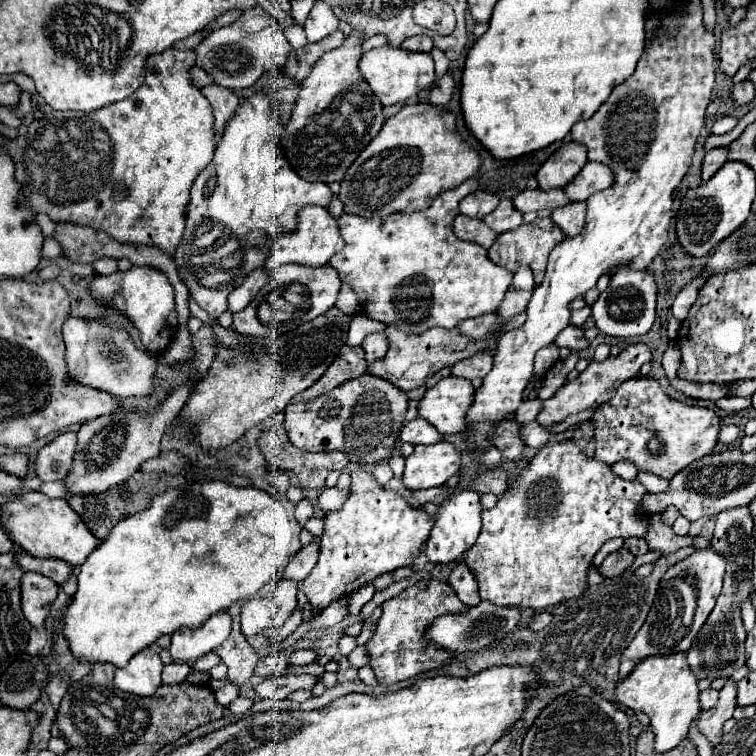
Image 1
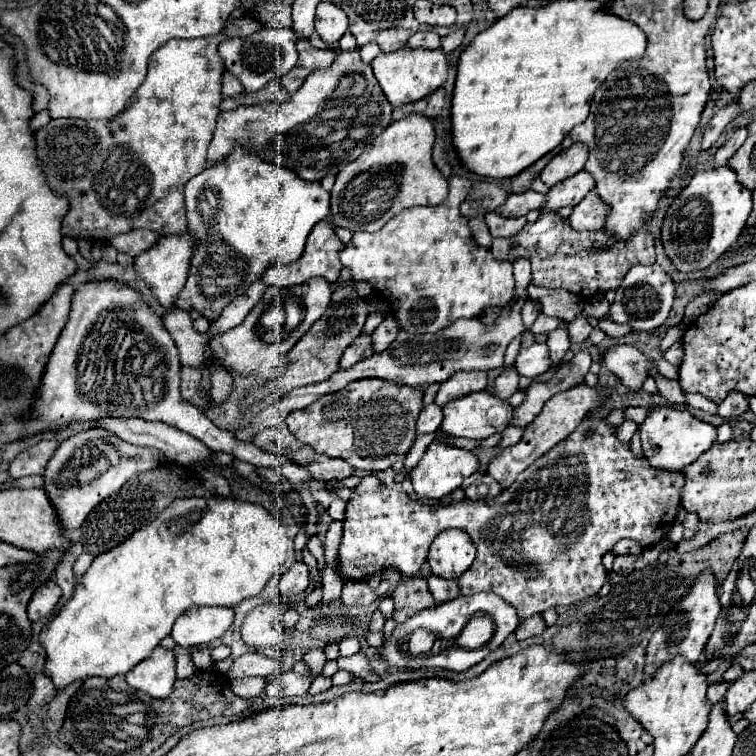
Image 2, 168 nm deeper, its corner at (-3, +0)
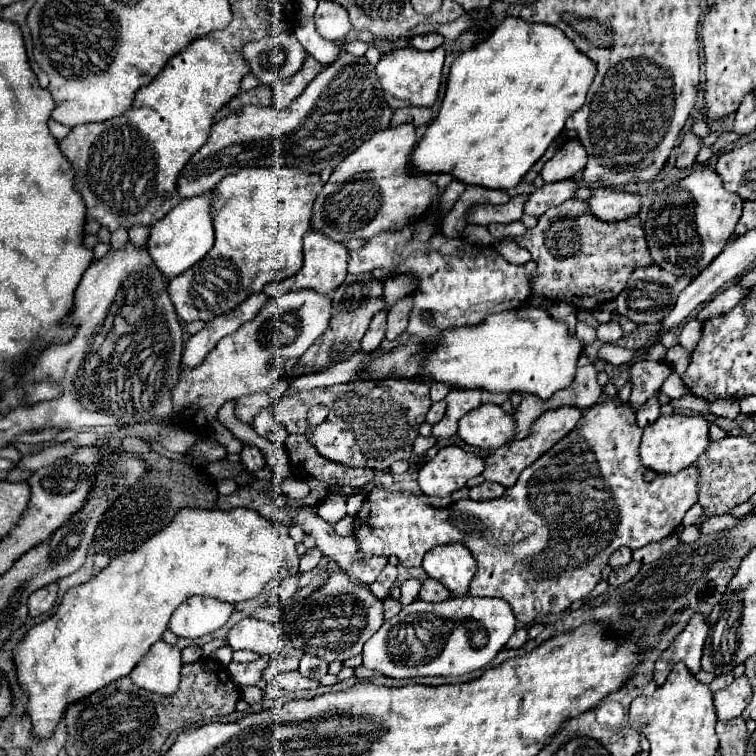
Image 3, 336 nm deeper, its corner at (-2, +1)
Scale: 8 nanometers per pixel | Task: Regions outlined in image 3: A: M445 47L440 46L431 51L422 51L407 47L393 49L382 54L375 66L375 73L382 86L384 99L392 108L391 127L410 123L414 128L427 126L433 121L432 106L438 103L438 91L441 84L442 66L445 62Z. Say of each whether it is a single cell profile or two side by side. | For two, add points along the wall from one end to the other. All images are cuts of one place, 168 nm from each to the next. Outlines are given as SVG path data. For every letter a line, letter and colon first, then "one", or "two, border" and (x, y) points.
A: two, border (430, 108), (405, 106), (393, 110)

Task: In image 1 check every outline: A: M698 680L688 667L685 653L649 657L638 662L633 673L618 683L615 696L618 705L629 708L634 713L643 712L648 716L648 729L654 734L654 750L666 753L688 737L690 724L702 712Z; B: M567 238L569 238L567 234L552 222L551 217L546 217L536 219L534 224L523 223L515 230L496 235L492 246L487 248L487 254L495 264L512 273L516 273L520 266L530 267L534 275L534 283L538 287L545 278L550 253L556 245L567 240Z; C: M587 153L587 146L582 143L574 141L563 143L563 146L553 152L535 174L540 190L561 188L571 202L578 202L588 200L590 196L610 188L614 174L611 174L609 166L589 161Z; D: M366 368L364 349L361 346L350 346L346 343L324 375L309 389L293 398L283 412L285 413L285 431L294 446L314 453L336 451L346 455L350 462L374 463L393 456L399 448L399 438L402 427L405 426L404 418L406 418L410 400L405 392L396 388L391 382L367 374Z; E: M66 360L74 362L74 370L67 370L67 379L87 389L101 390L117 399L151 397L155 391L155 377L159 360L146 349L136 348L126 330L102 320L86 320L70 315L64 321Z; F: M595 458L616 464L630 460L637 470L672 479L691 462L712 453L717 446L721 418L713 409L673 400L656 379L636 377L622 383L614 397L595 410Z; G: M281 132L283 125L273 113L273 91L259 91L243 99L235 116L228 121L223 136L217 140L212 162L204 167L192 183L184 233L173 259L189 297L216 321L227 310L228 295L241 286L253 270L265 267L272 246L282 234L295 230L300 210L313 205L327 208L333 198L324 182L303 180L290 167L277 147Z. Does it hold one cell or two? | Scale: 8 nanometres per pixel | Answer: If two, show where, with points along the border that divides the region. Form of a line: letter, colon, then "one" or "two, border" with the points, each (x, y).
A: one
B: one
C: two, border (588, 160), (575, 175), (561, 189)
D: two, border (365, 373), (363, 372), (356, 377), (344, 381), (340, 385), (312, 399), (292, 402)
E: one
F: one
G: one

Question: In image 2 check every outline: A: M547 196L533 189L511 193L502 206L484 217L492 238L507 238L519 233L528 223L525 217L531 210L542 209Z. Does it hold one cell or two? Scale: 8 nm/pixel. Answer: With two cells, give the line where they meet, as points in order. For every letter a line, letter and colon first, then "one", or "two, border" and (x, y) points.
A: two, border (494, 211), (508, 217), (524, 216)

